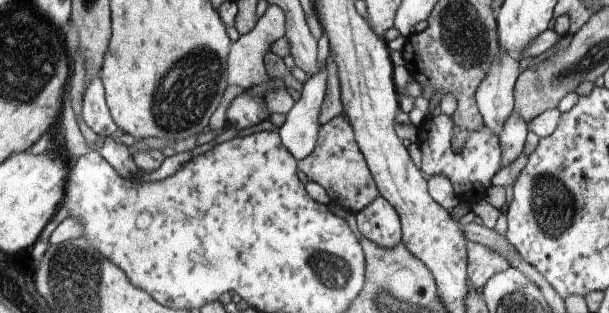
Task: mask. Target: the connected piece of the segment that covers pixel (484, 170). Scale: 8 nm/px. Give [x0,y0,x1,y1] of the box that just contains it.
[418,114,503,205]

